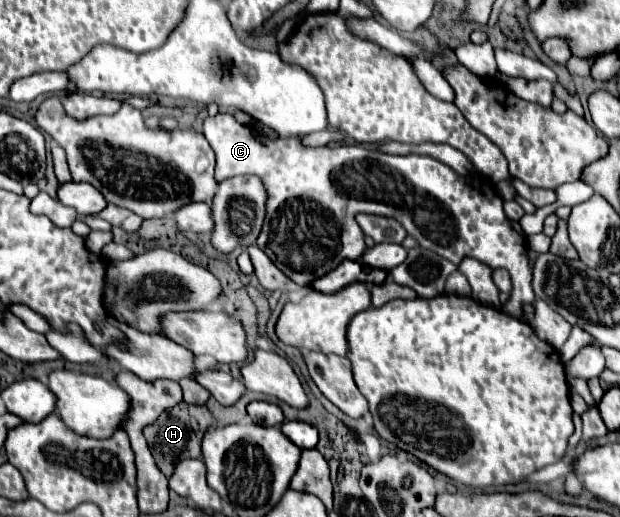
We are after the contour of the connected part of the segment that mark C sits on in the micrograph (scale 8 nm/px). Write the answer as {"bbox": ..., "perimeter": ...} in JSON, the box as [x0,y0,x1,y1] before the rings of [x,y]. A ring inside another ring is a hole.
{"bbox":[204,113,532,317],"perimeter":[[[218,113],[214,117],[206,117],[204,121],[204,137],[216,153],[216,183],[236,175],[258,175],[266,189],[266,217],[256,245],[270,257],[270,261],[286,273],[292,281],[302,287],[308,287],[314,279],[326,275],[336,269],[340,261],[352,259],[358,261],[366,249],[362,229],[356,223],[358,213],[374,213],[398,219],[408,235],[414,235],[420,247],[430,249],[444,259],[458,265],[464,257],[474,257],[490,267],[508,269],[514,281],[514,289],[510,301],[502,307],[502,311],[522,317],[522,303],[532,303],[532,271],[526,255],[526,237],[524,231],[514,225],[506,217],[503,199],[497,192],[492,192],[490,181],[476,174],[476,187],[468,183],[466,177],[454,173],[450,167],[438,163],[432,157],[424,155],[388,155],[380,151],[370,151],[360,145],[356,147],[302,147],[296,137],[288,139],[268,139],[258,133],[258,129],[250,127],[252,117],[246,113]]]}

